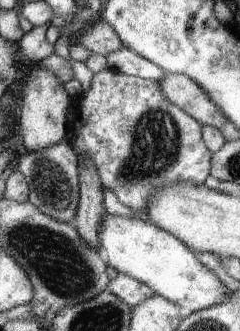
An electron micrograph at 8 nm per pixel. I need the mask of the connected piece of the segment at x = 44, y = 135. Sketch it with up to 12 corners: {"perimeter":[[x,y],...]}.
{"perimeter":[[50,69],[22,87],[18,129],[28,151],[68,137],[70,99]]}

